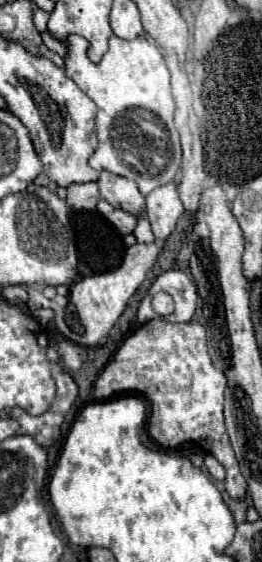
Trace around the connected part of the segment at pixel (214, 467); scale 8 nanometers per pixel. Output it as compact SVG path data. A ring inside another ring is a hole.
M207 455L207 457L205 457L205 467L207 467L207 471L209 471L215 479L219 479L219 481L225 479L225 469L219 465L219 461L217 461L213 455Z

